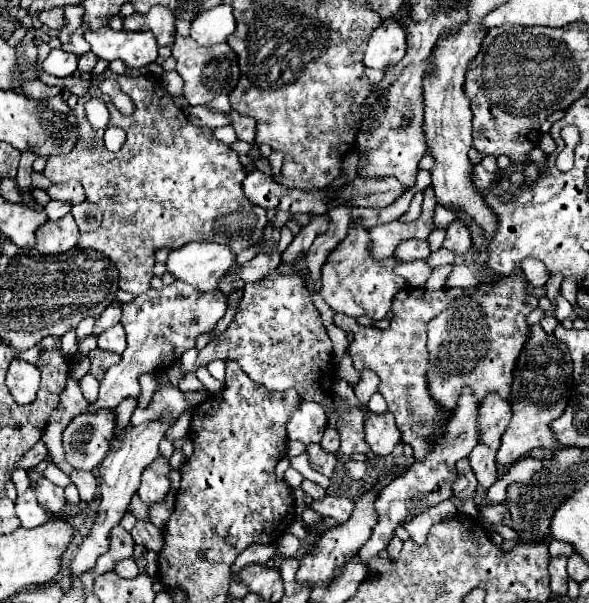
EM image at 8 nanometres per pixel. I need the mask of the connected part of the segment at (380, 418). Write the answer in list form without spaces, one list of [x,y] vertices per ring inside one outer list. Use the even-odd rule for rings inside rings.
[[[362,411],[364,413],[364,433],[366,443],[376,455],[390,455],[394,445],[400,443],[400,431],[396,429],[396,423],[392,421],[392,415],[386,411],[382,415]]]

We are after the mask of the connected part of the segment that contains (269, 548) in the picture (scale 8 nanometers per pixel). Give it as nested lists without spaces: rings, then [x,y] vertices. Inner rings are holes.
[[[250,545],[244,553],[238,555],[238,559],[232,565],[232,571],[240,571],[252,561],[270,561],[274,559],[274,555],[278,555],[278,547],[274,545]]]

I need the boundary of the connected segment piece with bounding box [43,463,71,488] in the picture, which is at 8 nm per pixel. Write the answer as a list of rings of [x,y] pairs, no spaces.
[[[50,463],[43,472],[43,476],[54,484],[65,488],[71,483],[70,478],[53,463]]]

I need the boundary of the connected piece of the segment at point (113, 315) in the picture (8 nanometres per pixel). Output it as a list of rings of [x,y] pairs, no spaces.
[[[108,306],[97,319],[97,324],[93,329],[93,335],[99,336],[106,329],[118,324],[121,315],[120,307]]]

